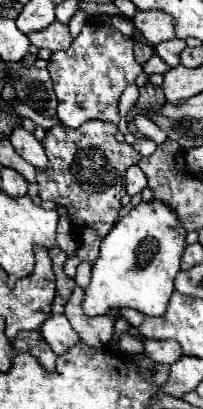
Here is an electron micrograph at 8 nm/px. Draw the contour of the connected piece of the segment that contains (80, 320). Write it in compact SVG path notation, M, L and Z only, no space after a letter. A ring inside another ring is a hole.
M75 285L71 298L65 304L65 316L71 322L73 330L79 334L79 340L89 346L105 346L113 336L113 320L109 316L87 318L81 310L83 290Z

